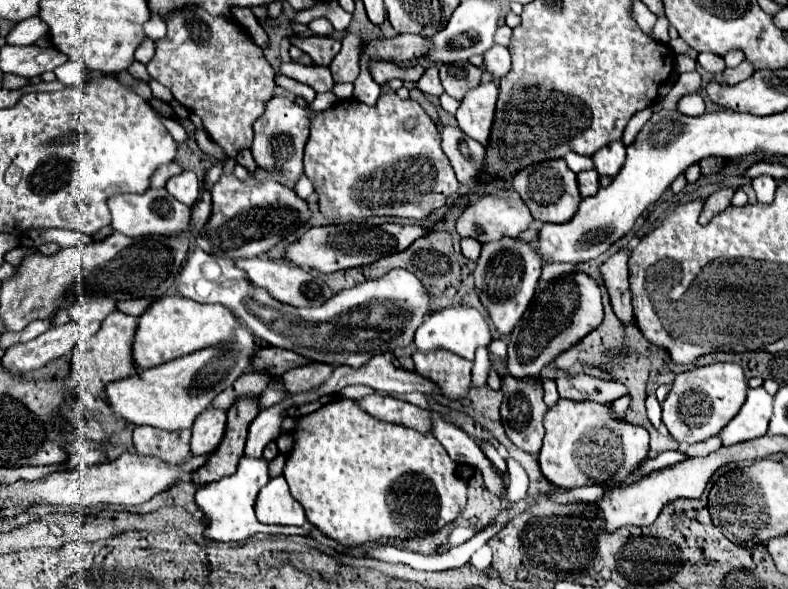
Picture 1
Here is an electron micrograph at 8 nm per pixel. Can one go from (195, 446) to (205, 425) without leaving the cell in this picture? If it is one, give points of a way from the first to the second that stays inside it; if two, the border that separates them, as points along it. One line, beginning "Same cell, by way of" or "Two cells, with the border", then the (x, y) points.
Same cell, by way of (196, 443)

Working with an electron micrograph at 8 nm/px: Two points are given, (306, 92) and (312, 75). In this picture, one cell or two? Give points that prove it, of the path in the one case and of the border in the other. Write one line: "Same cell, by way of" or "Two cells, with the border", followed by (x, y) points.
Two cells, with the border (278, 72), (282, 73), (283, 75), (289, 76), (290, 78), (297, 80), (298, 82), (308, 84), (308, 86), (314, 88), (314, 90), (317, 93)

